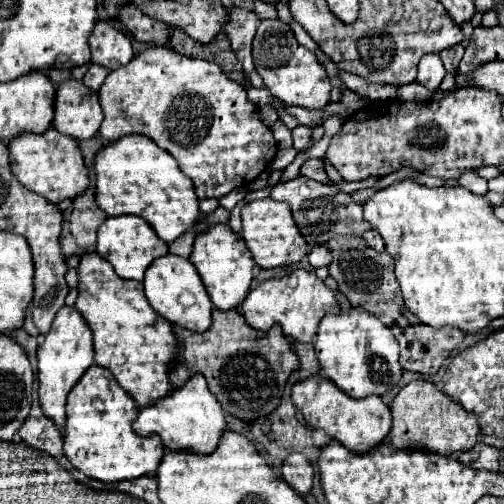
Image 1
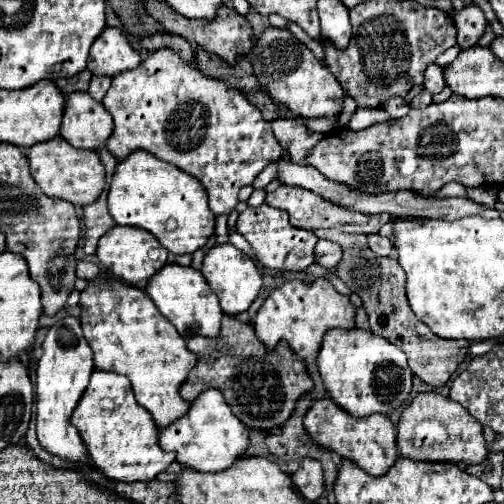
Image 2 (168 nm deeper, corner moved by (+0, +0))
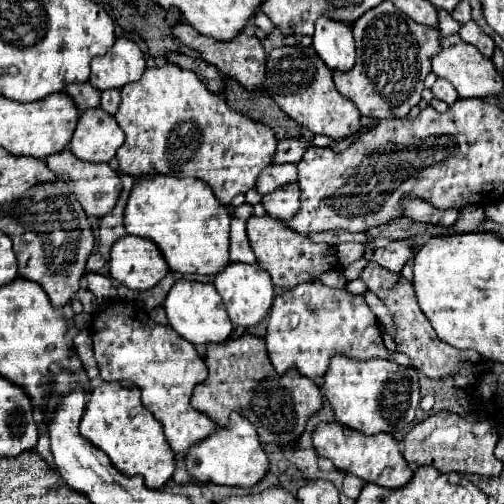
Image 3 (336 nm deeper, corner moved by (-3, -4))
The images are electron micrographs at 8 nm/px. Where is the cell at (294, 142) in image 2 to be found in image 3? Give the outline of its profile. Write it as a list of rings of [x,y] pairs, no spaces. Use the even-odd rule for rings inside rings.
[[[298,138],[298,140],[282,140],[282,142],[278,142],[278,146],[276,146],[276,154],[274,154],[274,160],[272,160],[272,164],[288,164],[288,162],[292,162],[292,164],[298,164],[300,160],[302,160],[302,154],[304,154],[304,148],[310,144],[310,140],[306,140],[306,138]]]

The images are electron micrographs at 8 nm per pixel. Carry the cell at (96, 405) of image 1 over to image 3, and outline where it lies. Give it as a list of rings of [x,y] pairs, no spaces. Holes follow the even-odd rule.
[[[102,382],[90,394],[86,412],[80,422],[80,432],[96,448],[108,454],[112,464],[126,472],[126,476],[144,476],[148,488],[162,488],[174,474],[174,452],[170,450],[162,426],[154,420],[152,412],[142,406],[140,390],[126,382]]]

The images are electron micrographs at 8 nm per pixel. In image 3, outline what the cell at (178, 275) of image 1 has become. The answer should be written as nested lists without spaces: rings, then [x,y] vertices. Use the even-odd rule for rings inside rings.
[[[188,280],[176,282],[166,296],[164,310],[170,320],[170,326],[194,346],[226,342],[234,330],[232,322],[228,320],[228,312],[220,300],[220,294],[216,292],[216,288],[212,284],[188,282]]]

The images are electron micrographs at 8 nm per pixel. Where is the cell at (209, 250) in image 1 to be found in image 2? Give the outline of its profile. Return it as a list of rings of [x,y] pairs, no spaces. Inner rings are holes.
[[[231,242],[217,244],[209,252],[205,252],[205,258],[203,258],[203,264],[201,264],[201,274],[205,276],[211,290],[217,294],[219,304],[221,304],[225,314],[245,312],[251,306],[251,302],[257,298],[257,294],[263,286],[261,274],[257,272],[255,262],[243,250],[235,248]]]

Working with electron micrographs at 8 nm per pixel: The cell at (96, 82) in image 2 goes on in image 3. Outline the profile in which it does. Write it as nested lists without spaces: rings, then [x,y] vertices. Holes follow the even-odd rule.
[[[102,92],[102,104],[100,104],[100,108],[104,110],[104,112],[108,112],[108,114],[116,114],[116,110],[118,110],[118,106],[120,106],[120,92]]]

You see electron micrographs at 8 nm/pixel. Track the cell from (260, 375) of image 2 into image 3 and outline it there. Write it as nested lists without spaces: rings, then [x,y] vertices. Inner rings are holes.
[[[244,334],[236,340],[226,340],[222,344],[210,344],[206,352],[208,380],[198,386],[192,396],[192,406],[200,412],[212,416],[218,426],[230,424],[230,412],[238,412],[248,418],[264,444],[294,444],[310,416],[322,408],[320,388],[306,376],[298,372],[288,372],[278,376],[270,358],[266,354],[264,338]]]

